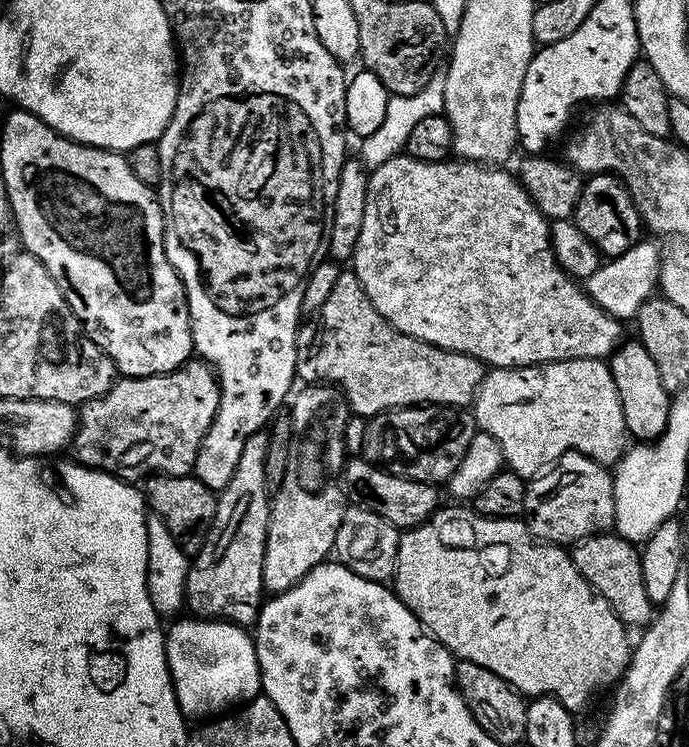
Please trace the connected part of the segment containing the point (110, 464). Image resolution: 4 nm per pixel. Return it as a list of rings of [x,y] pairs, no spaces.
[[[190,358],[175,372],[166,372],[163,376],[129,376],[117,379],[106,394],[79,405],[76,433],[73,434],[70,445],[71,459],[86,468],[96,468],[129,482],[140,482],[157,474],[193,475],[202,438],[206,438],[206,430],[210,430],[214,422],[219,401],[220,384],[216,381],[212,365],[199,358]]]

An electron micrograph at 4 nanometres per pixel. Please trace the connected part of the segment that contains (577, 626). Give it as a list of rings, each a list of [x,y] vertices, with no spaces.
[[[464,506],[452,507],[456,508],[441,507],[423,524],[409,528],[401,535],[399,560],[396,563],[394,577],[396,597],[424,623],[424,629],[441,646],[447,648],[456,660],[478,662],[478,666],[486,666],[486,670],[494,670],[498,678],[511,684],[525,697],[552,696],[558,702],[562,702],[562,706],[566,706],[569,712],[579,714],[603,688],[611,689],[623,677],[624,671],[628,668],[628,661],[632,659],[633,645],[630,640],[628,644],[629,629],[620,621],[618,614],[614,614],[610,602],[606,602],[606,598],[602,598],[602,594],[595,592],[590,582],[582,578],[582,574],[574,566],[571,555],[561,545],[546,544],[543,540],[536,539],[523,519],[493,520],[490,516],[481,516],[475,510],[467,512],[464,509],[467,507]]]

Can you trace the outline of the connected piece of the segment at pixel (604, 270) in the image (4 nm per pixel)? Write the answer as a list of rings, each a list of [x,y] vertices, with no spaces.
[[[652,238],[635,241],[632,247],[626,250],[626,254],[605,259],[600,268],[594,270],[588,280],[583,281],[584,291],[607,316],[613,316],[621,322],[631,321],[657,291],[660,279],[660,249],[661,245]]]

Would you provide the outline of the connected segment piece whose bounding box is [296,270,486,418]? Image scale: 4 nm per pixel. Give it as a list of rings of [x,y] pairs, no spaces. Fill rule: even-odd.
[[[341,271],[330,298],[320,307],[318,313],[320,325],[303,333],[296,349],[296,374],[304,382],[323,382],[340,389],[349,409],[363,418],[371,418],[379,412],[388,412],[392,408],[414,408],[417,406],[443,406],[458,408],[468,406],[475,401],[476,391],[484,381],[485,365],[470,354],[448,352],[430,342],[422,342],[410,334],[402,334],[366,298],[366,290],[358,282],[355,272]]]

